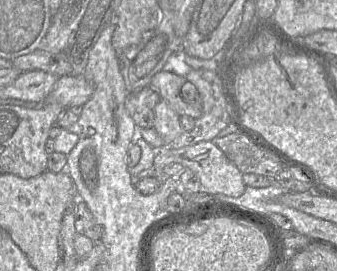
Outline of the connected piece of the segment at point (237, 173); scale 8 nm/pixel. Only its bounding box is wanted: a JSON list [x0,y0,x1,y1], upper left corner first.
[153,141,244,197]

